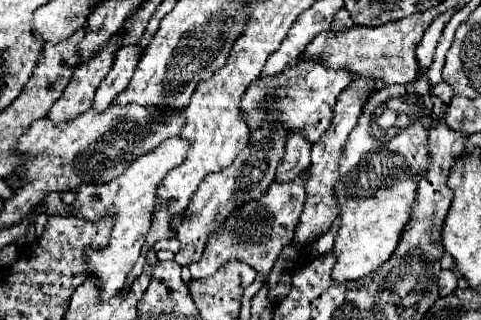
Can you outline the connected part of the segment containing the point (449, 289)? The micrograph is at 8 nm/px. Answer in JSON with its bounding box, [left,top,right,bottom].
[438,271,456,297]

